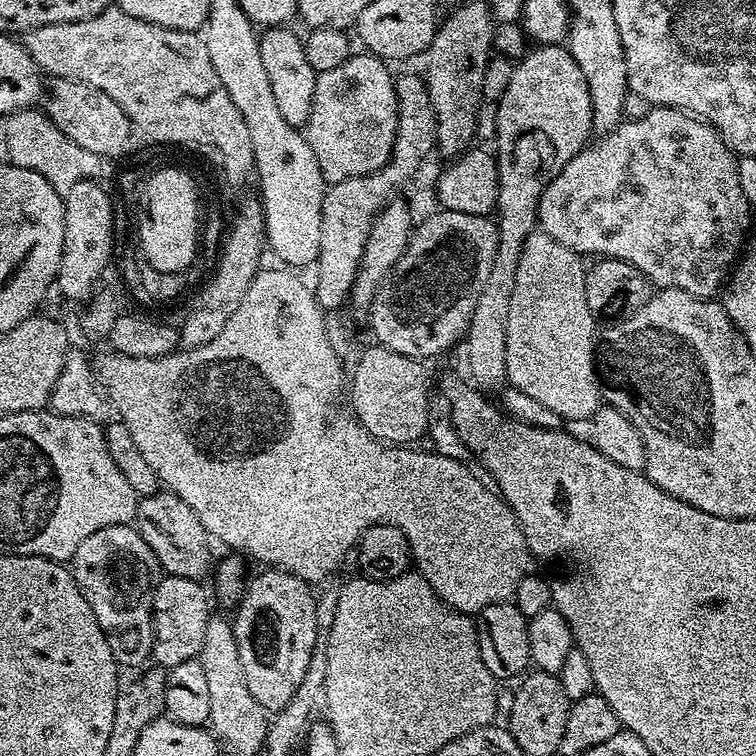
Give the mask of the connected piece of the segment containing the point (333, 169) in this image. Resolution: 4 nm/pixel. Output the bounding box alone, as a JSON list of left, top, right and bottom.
[306,54,398,185]

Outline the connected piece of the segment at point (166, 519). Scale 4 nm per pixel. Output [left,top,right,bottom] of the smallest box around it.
[138,490,210,582]

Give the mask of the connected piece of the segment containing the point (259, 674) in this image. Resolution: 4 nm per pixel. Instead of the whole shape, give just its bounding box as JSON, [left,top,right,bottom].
[232,570,318,714]

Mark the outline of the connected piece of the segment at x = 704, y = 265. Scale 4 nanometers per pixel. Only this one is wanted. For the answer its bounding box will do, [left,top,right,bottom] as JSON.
[539,106,750,297]

